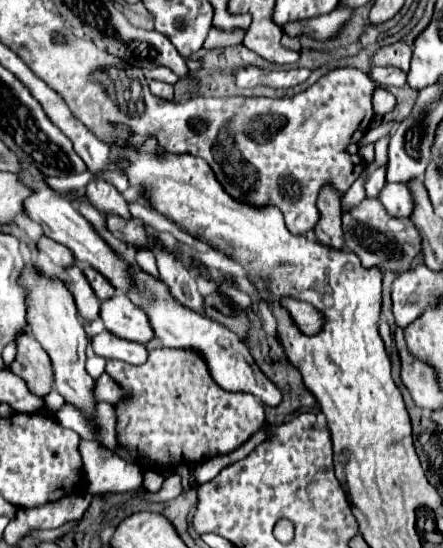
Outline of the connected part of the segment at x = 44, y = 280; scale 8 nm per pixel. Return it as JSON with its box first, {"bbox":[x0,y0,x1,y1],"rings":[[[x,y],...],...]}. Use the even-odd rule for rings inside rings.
{"bbox":[19,264,93,414],"rings":[[[27,264],[19,274],[19,286],[27,292],[27,326],[35,340],[43,346],[43,350],[51,358],[55,390],[65,398],[65,402],[81,408],[85,414],[93,412],[93,378],[85,372],[85,350],[87,350],[87,334],[83,330],[83,322],[79,318],[77,306],[73,302],[67,286],[55,278],[39,272],[33,264]]]}

